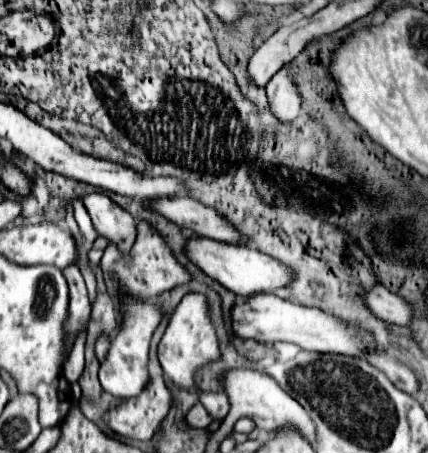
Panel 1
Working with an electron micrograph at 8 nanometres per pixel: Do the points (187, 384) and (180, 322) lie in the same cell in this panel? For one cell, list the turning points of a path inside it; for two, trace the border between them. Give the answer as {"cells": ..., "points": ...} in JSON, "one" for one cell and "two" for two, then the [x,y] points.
{"cells":"one","points":[[185,366]]}

